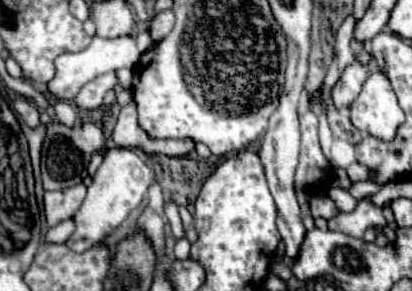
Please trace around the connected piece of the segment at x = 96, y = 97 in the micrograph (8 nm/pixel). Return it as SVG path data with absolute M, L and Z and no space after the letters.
M116 71L104 73L104 75L100 75L100 77L96 77L94 81L86 83L86 85L80 89L80 93L76 95L74 101L76 101L78 107L82 107L82 109L86 109L86 111L94 111L94 109L98 109L98 107L102 105L104 95L106 95L110 89L114 89L116 85L118 85L118 75L116 75Z

